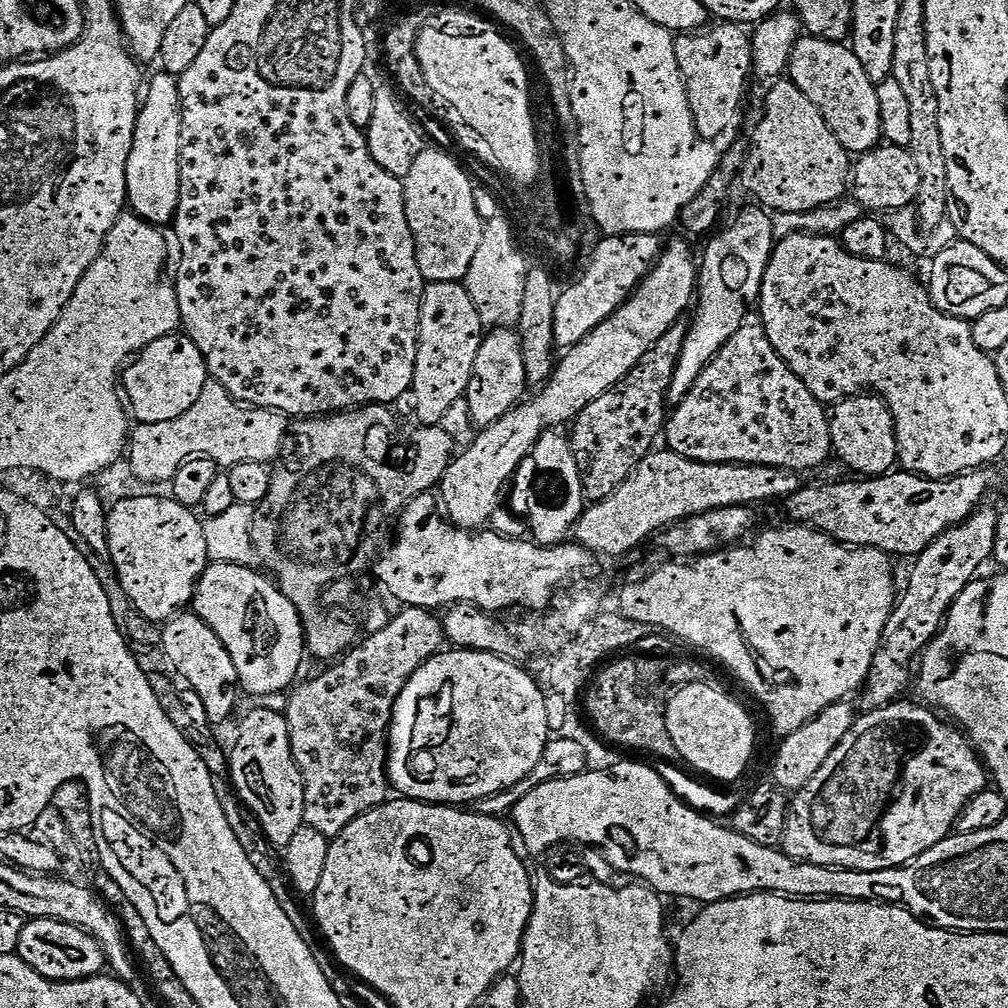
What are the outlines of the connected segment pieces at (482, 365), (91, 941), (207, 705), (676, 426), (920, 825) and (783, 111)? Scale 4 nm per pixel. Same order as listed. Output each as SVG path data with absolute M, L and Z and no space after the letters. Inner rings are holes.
M492 326L480 338L478 354L474 354L474 370L470 370L470 382L462 400L468 403L468 416L476 426L490 424L502 418L525 395L526 381L522 362L522 342L515 327Z
M31 917L24 923L22 934L16 943L15 955L21 956L38 974L48 980L85 980L87 976L98 976L105 971L104 947L84 928L52 917Z
M184 610L163 625L160 640L166 646L166 654L170 654L173 669L177 673L180 671L179 679L184 679L196 691L196 696L204 707L203 719L212 726L222 723L236 704L238 681L234 662L226 646L222 646L218 634L214 634L214 630L210 630L210 626L206 626L203 618L195 612Z
M749 314L744 317L742 326L738 326L738 330L734 330L734 334L730 334L730 338L726 338L722 350L718 350L718 354L714 354L714 358L704 367L702 374L698 374L698 378L694 382L694 386L690 386L686 398L679 400L667 413L662 429L662 440L668 443L665 444L667 451L682 454L682 458L690 458L694 462L706 462L707 464L761 464L762 466L785 468L797 474L805 474L804 472L810 471L811 468L818 467L832 452L828 417L829 413L826 411L825 405L821 404L818 398L814 398L814 394L810 394L810 390L806 390L802 378L798 378L798 374L794 374L794 370L790 370L790 366L786 366L786 362L782 362L782 358L778 358L774 346L770 346L770 338L766 338L766 330L760 321L759 315Z
M893 702L887 704L885 708L874 708L860 714L864 716L857 715L853 719L850 730L842 738L842 742L838 742L838 746L834 746L834 750L830 750L826 762L822 762L822 766L818 766L814 778L810 778L810 782L791 797L788 806L788 821L784 827L782 841L782 850L791 860L804 860L807 864L826 866L833 870L845 868L851 872L877 872L887 868L900 868L903 864L909 864L911 860L918 858L926 850L930 850L930 846L946 839L953 831L963 808L976 794L986 788L986 769L976 749L973 748L971 740L955 723L941 718L931 707L925 706L923 703L900 703Z
M780 78L768 92L764 100L764 113L752 132L752 141L746 144L742 165L742 180L757 196L765 209L777 208L780 212L812 212L822 210L826 205L843 197L850 188L850 153L838 142L830 126L822 118L818 106L798 90L791 79Z

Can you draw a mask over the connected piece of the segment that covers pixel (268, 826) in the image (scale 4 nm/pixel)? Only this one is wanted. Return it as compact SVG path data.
M256 706L240 720L240 733L230 747L228 758L230 783L236 790L245 809L251 812L258 827L274 846L282 846L294 838L294 832L304 823L304 783L298 770L298 762L290 748L288 718L283 711Z

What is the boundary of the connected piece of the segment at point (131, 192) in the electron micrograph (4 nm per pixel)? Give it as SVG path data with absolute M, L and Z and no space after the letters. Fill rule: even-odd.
M156 70L152 77L147 77L146 91L142 96L140 113L136 115L134 138L130 146L130 158L126 158L127 203L131 211L138 213L152 224L167 225L175 217L178 198L180 197L180 139L182 138L182 108L178 79L173 73Z

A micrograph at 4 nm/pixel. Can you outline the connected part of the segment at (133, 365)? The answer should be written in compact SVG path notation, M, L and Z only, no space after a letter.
M177 330L154 338L129 359L122 372L122 392L131 415L139 423L166 422L166 418L178 418L182 410L190 410L209 379L202 350L187 334Z

